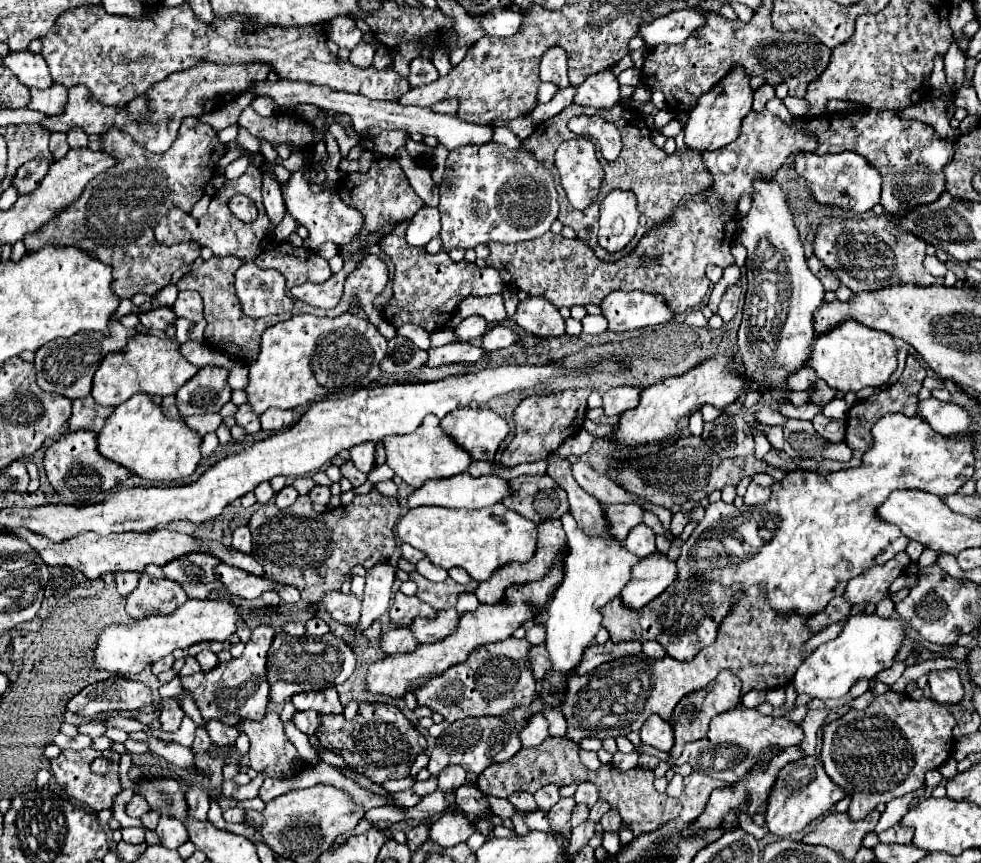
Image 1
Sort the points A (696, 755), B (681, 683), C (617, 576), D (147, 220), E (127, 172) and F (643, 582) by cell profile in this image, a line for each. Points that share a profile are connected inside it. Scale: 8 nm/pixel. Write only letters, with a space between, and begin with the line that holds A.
A
B
C
D E
F

